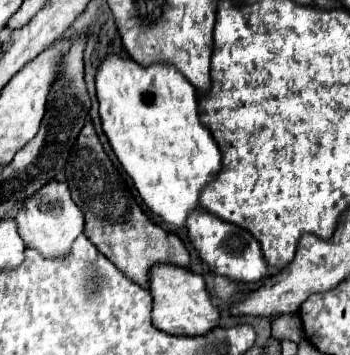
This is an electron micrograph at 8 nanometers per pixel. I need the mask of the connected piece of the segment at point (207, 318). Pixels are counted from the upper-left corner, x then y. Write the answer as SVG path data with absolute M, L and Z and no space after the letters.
M156 265L150 273L150 293L154 299L152 323L156 329L170 335L204 335L220 321L220 311L212 303L204 279L190 269L174 265Z

